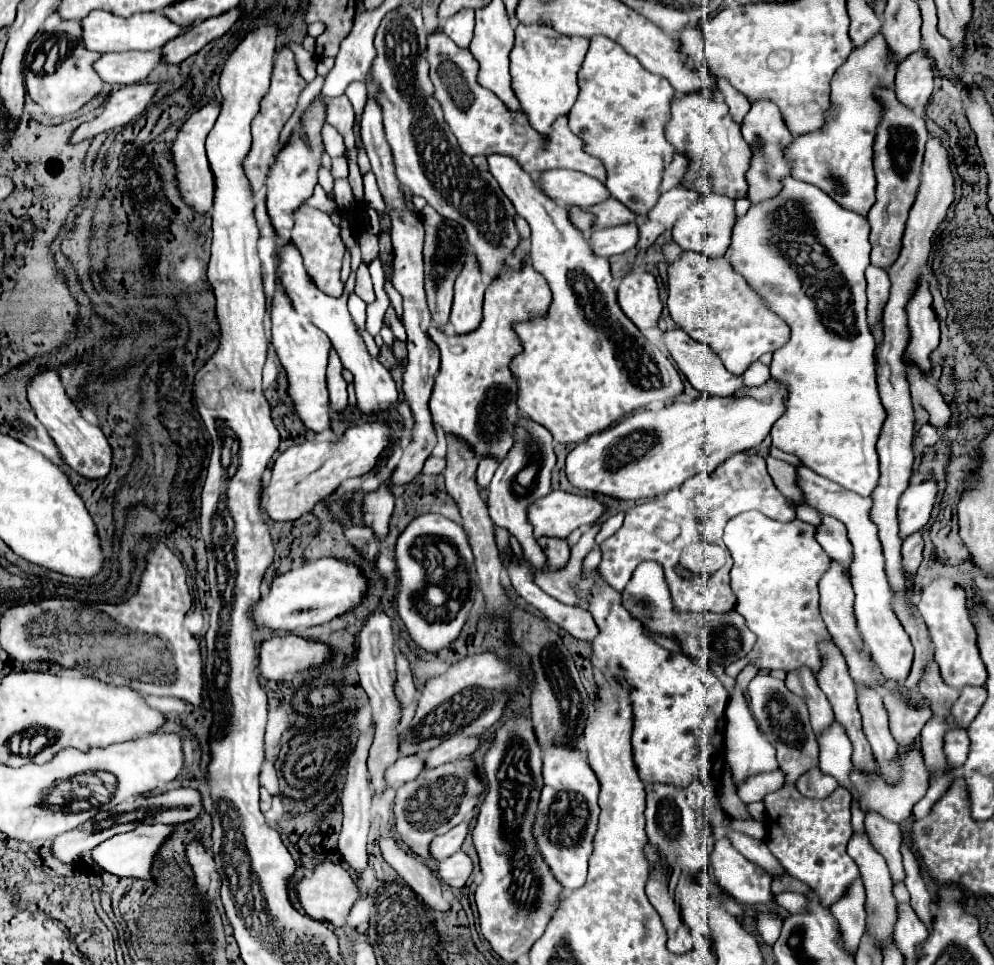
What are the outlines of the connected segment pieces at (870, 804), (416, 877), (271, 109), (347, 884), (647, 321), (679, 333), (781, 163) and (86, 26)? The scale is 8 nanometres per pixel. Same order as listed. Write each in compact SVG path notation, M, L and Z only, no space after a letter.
M906 749L906 751L898 753L896 763L900 765L900 781L896 781L896 783L886 781L884 773L878 769L878 763L876 763L876 769L872 773L864 773L862 769L852 767L850 783L854 785L854 789L860 797L862 813L878 813L886 821L902 825L912 815L912 807L926 795L930 781L932 781L932 773L926 769L924 755L920 749Z
M390 831L382 835L380 849L390 867L398 871L398 875L408 883L408 887L428 909L436 909L444 915L450 911L450 903L442 897L442 883L438 881L438 877L426 865L422 865L414 855L406 853L404 847L396 843Z
M282 47L280 51L276 51L276 57L274 57L274 71L272 71L272 83L270 83L270 89L268 93L262 97L262 103L260 103L260 111L258 115L252 119L252 147L248 151L248 155L244 157L242 161L242 169L246 173L246 177L250 179L250 185L252 185L252 191L258 193L260 187L266 183L266 175L268 175L268 169L270 169L270 159L274 155L274 149L278 145L278 137L280 137L280 131L284 127L284 123L290 119L290 115L294 113L296 109L296 99L300 95L300 91L306 87L306 81L296 73L296 63L294 63L294 53L288 49L288 47Z
M318 863L312 871L310 877L302 877L292 885L302 911L316 919L316 921L326 921L334 927L342 927L346 923L346 917L352 909L352 905L358 901L358 881L342 867L336 863Z
M630 271L618 289L618 303L626 317L640 329L658 327L662 303L658 297L656 279L646 271Z
M676 329L676 331L664 331L662 333L662 343L664 347L668 349L668 353L672 355L672 359L676 361L678 369L686 375L686 379L702 393L708 393L708 395L718 395L718 397L732 397L736 395L744 385L742 385L742 379L738 375L732 375L720 361L720 357L710 351L704 343L700 341L694 341L692 337L688 337L682 329Z
M754 101L750 105L750 111L746 113L744 121L742 121L742 135L744 141L750 145L752 149L752 165L750 171L746 173L748 179L748 199L754 201L762 201L766 197L772 197L774 193L778 193L778 189L782 189L780 185L780 177L788 175L786 169L786 161L782 157L782 147L790 143L790 131L786 129L786 123L782 121L782 113L780 109L772 103L772 101Z
M92 11L82 19L82 45L96 53L108 51L152 51L160 49L170 39L182 35L182 27L172 25L162 13L136 13L132 17L118 17L106 11Z

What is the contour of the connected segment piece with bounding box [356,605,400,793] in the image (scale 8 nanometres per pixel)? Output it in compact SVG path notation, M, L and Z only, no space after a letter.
M376 605L376 609L368 615L364 627L358 633L358 675L360 675L360 685L364 687L370 705L372 705L372 715L374 715L374 723L376 723L376 735L374 735L374 743L370 747L370 757L368 757L368 771L372 777L372 787L376 789L376 793L384 791L384 771L388 765L392 765L398 759L398 723L400 723L400 709L398 709L398 701L394 697L394 679L396 679L396 671L394 671L394 651L392 651L392 635L390 635L390 617L384 613L384 609L380 605Z

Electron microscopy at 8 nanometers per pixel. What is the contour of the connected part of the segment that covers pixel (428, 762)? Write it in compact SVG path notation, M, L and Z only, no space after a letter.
M448 737L438 747L434 747L424 757L424 767L434 769L442 763L450 763L456 759L466 759L470 753L476 751L480 739L478 737Z

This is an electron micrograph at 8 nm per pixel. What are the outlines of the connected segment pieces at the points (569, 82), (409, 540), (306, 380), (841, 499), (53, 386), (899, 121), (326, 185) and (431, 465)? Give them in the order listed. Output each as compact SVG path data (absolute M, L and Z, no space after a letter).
M518 25L514 47L510 51L510 73L516 97L528 115L530 125L540 133L550 133L550 125L558 115L572 109L578 99L578 71L588 53L586 37L566 37L542 25Z
M440 513L418 515L396 543L396 565L396 607L410 639L426 653L442 651L460 635L476 599L474 555L464 529Z
M280 283L276 285L276 295L272 303L272 345L280 357L280 363L288 375L288 395L294 403L294 409L306 429L314 433L324 433L330 429L330 411L328 411L328 391L326 391L326 365L328 351L332 347L326 333L312 325L304 317L296 317L288 297L282 293Z
M796 467L796 485L802 491L802 497L810 507L828 513L846 525L848 539L852 543L850 577L852 577L852 589L856 595L854 597L856 627L858 627L858 631L864 631L864 639L868 639L870 655L876 661L876 665L880 669L884 669L886 675L892 673L892 677L896 681L900 681L900 683L906 681L906 677L910 673L910 665L912 665L914 647L890 605L892 591L890 591L886 571L884 571L884 557L882 557L882 547L880 547L880 539L878 539L878 529L876 529L874 521L870 519L872 499L850 493L850 491L842 489L840 485L820 477L818 473L814 473L808 467Z
M54 369L36 371L26 385L26 393L28 393L28 403L32 405L36 417L42 421L48 435L54 439L56 447L60 449L62 459L76 473L80 473L84 477L90 477L90 479L104 477L110 471L112 449L110 449L104 433L100 431L100 427L86 421L82 411L78 409L78 405L66 395L66 389L62 387L58 373Z
M880 89L878 95L886 105L886 113L874 141L876 203L868 213L868 221L872 227L870 259L872 259L872 265L876 267L890 267L898 259L908 211L918 191L918 173L922 167L922 155L924 155L924 143L928 139L928 131L926 131L924 119L916 115L912 109L908 109L906 105L902 105L896 99L892 89Z
M321 166L318 172L318 184L320 184L325 192L329 194L333 190L334 179L330 173L330 170L327 170L325 167Z
M430 455L430 459L428 459L428 461L424 463L424 467L422 467L422 473L428 473L428 475L432 475L432 473L442 473L442 469L444 469L444 459Z

